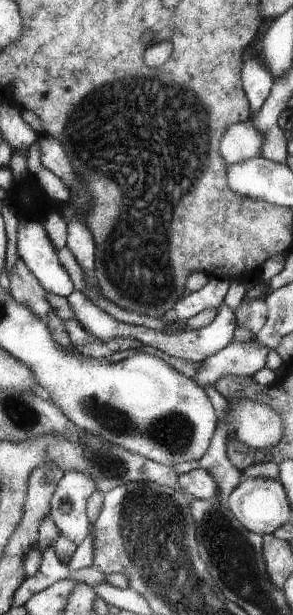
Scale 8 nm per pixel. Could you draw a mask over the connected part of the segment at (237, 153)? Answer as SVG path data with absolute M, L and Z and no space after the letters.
M250 119L231 124L221 134L219 154L225 164L243 162L247 158L259 157L259 148L263 146L263 134L253 128Z

